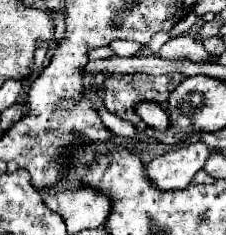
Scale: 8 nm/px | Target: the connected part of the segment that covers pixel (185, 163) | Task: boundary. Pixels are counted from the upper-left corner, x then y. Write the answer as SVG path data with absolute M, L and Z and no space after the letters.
M196 142L156 156L146 166L146 178L150 178L158 190L188 188L194 174L204 168L206 158L210 158L210 148L204 142Z

